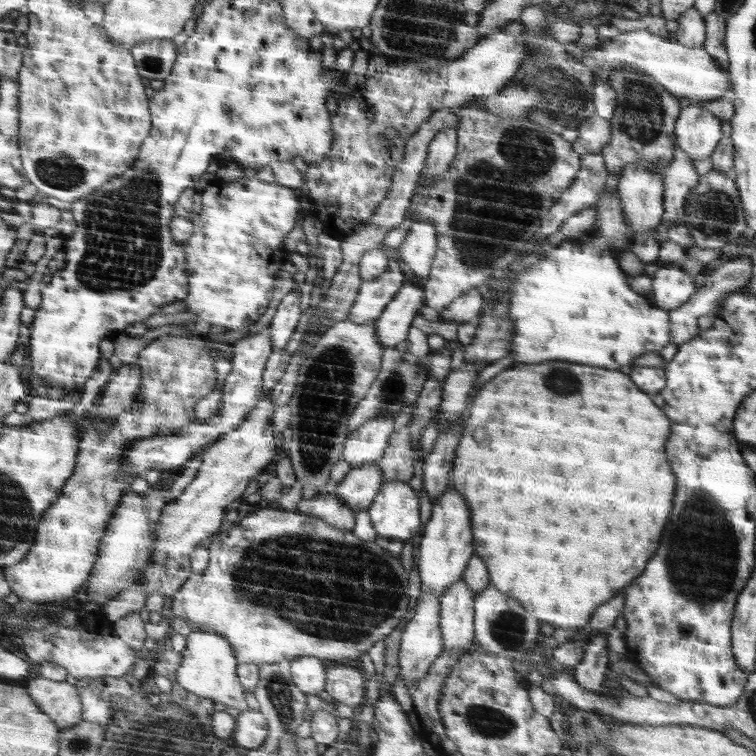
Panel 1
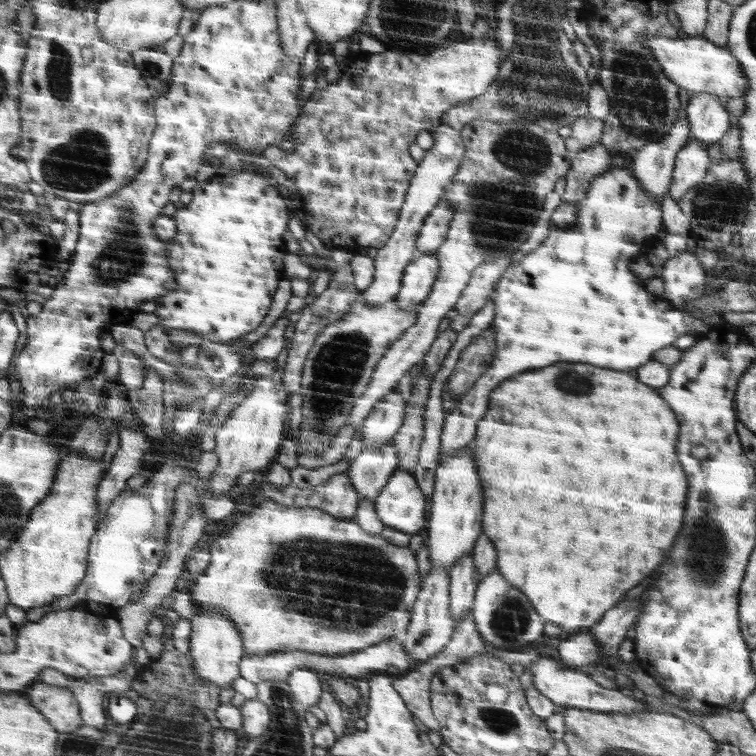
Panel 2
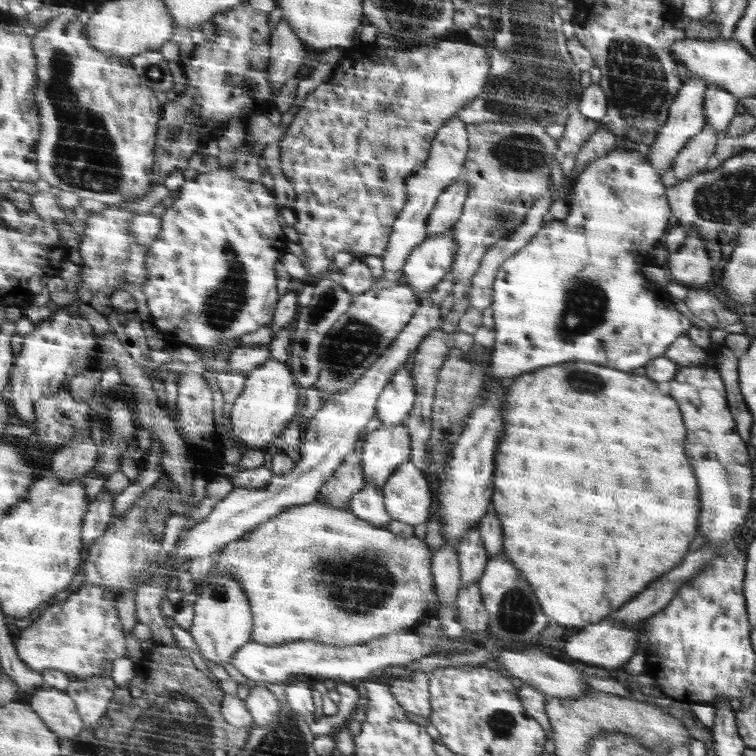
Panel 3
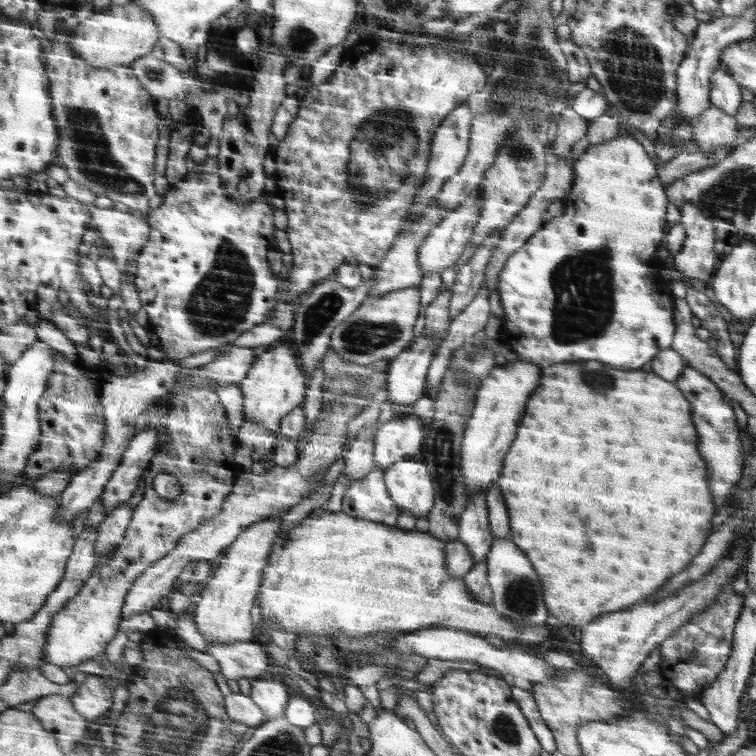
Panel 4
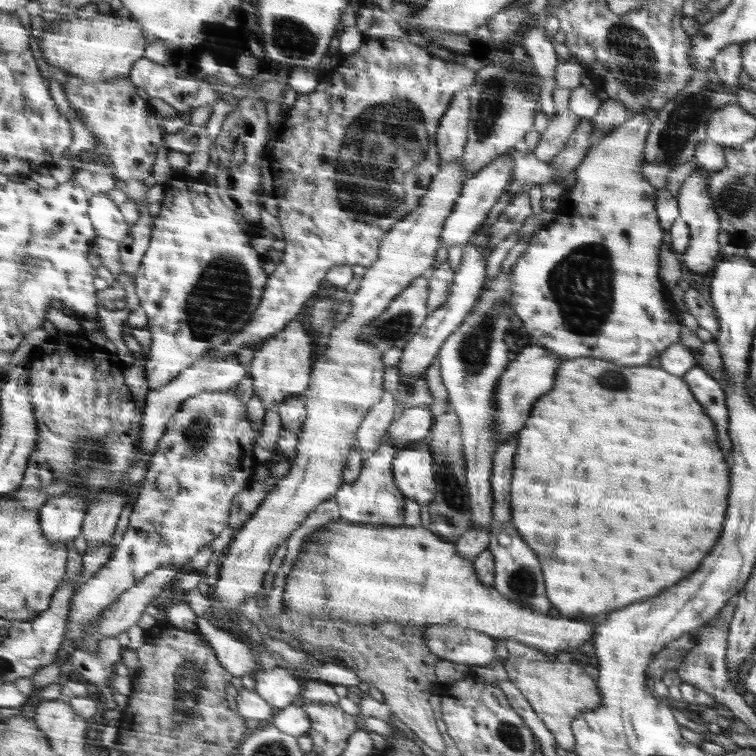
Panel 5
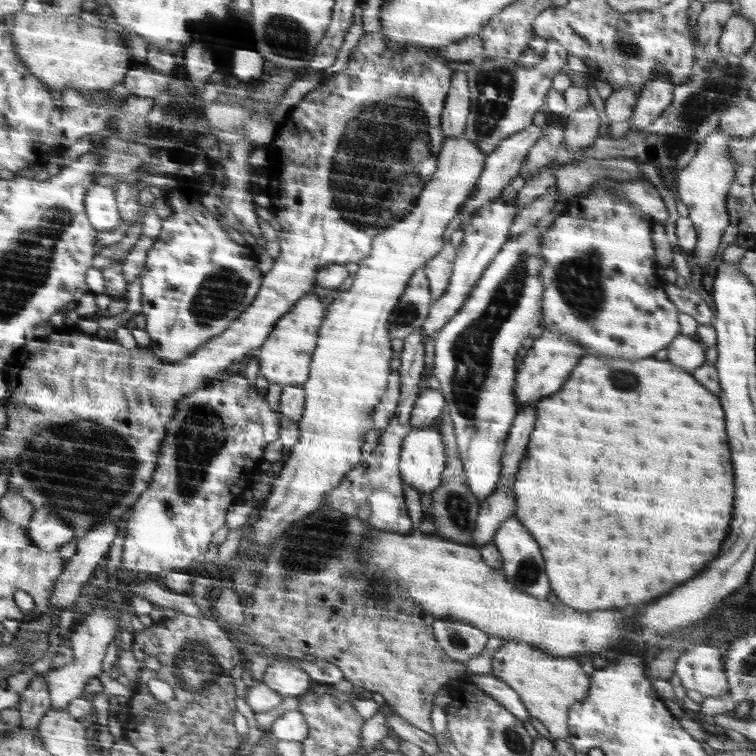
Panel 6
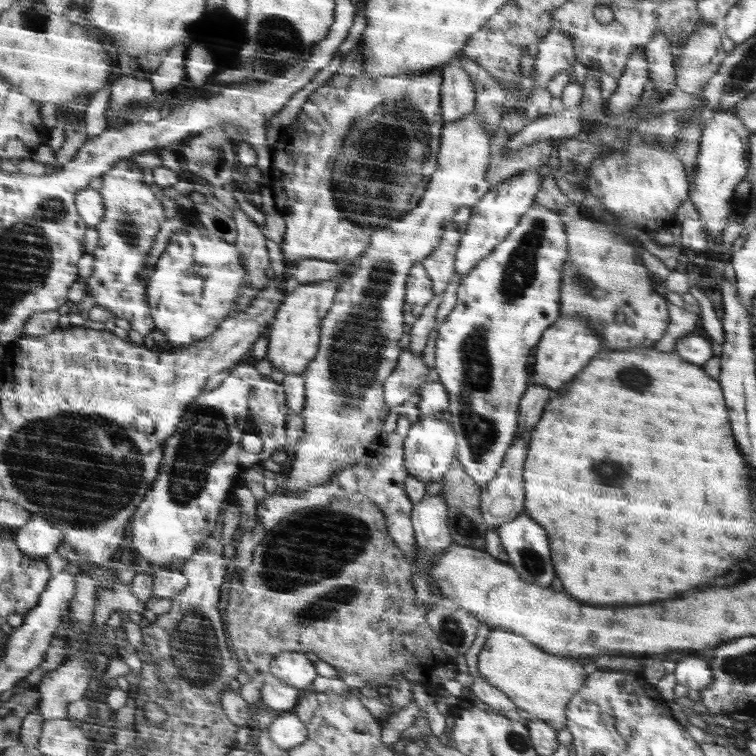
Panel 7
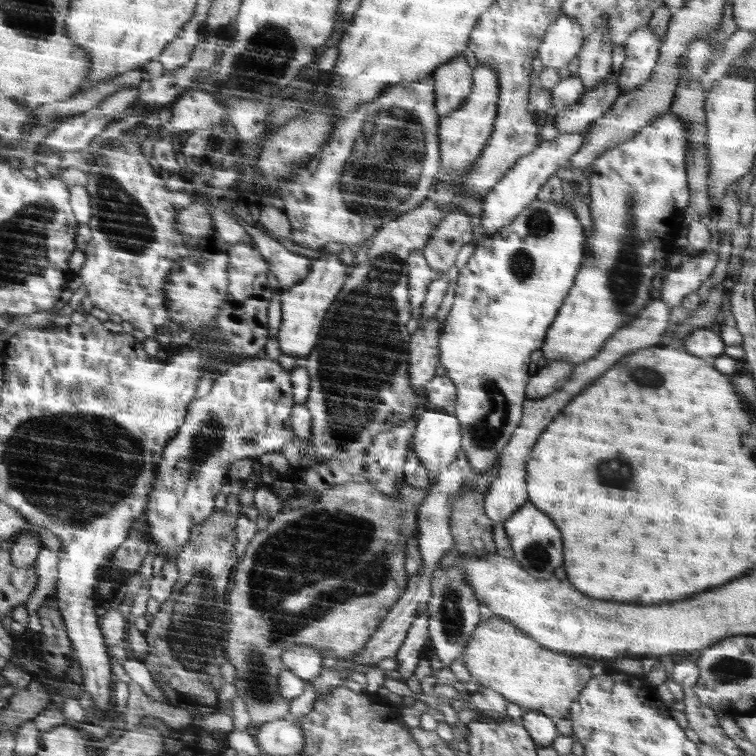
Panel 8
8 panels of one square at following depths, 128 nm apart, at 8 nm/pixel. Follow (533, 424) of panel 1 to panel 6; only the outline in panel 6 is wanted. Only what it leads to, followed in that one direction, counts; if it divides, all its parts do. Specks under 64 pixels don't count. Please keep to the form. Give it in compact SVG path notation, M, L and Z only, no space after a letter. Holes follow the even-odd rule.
M586 354L581 362L577 365L578 370L574 370L574 378L570 378L570 386L566 386L566 390L562 390L562 394L552 394L550 398L542 398L538 402L538 418L536 418L536 428L530 436L526 453L520 460L519 470L513 488L516 496L516 511L514 516L518 517L522 523L526 522L526 529L534 530L534 534L538 534L538 542L542 542L542 550L546 550L546 562L550 562L550 578L554 578L554 594L558 594L558 598L568 604L574 606L576 610L598 610L598 608L622 608L622 606L630 606L630 604L640 604L640 602L648 602L652 598L660 598L664 594L668 594L670 590L674 590L676 586L684 584L688 578L694 578L696 574L700 574L708 562L712 562L718 554L720 554L720 544L726 540L728 532L730 532L730 522L732 520L732 502L735 500L734 486L734 468L732 466L732 456L730 456L730 446L728 438L726 438L726 430L724 430L724 409L720 406L721 402L718 396L714 396L710 390L706 390L692 374L691 371L684 368L678 368L674 364L670 364L668 360L656 360L653 356L644 358L644 360L624 360L624 358L608 358L602 356L588 356Z

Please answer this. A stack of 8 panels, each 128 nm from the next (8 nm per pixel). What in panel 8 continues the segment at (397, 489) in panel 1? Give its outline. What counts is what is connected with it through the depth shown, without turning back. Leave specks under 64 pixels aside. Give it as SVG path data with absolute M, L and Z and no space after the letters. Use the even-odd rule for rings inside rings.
M428 409L413 423L413 449L430 474L439 475L457 461L463 444L461 422L448 410Z

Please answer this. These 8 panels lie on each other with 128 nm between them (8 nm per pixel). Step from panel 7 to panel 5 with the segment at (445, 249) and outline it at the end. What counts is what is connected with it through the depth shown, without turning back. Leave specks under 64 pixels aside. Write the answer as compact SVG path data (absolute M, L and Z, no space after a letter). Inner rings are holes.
M444 260L442 263L436 263L434 269L426 271L423 274L429 282L428 307L429 313L446 304L446 299L450 296L450 289L453 288L456 273L450 267L450 262Z

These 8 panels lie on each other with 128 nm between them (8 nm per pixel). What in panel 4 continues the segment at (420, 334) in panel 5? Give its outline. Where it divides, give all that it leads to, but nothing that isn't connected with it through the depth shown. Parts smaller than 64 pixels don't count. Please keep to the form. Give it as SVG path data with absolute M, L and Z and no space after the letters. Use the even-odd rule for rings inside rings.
M422 333L420 337L414 340L414 344L410 348L406 348L400 354L394 357L389 365L387 372L387 399L396 404L413 406L418 398L425 393L425 382L428 369L435 357L436 346L440 342L440 337L436 333L428 335Z

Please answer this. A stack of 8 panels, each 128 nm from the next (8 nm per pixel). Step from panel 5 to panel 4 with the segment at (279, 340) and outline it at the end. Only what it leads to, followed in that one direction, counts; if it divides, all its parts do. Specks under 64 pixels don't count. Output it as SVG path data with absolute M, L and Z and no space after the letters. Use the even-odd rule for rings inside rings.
M286 339L269 346L264 353L256 356L246 378L238 386L243 394L244 421L254 421L276 434L282 417L298 408L298 404L304 400L306 374L302 371L294 346Z

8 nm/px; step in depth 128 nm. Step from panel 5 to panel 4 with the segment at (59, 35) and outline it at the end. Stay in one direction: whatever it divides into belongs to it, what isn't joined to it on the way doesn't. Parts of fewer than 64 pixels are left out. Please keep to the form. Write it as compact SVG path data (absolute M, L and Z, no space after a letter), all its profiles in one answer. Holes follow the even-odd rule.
M129 2L123 6L112 4L108 8L95 11L90 18L73 29L70 46L94 68L102 70L112 66L130 66L154 48L160 33L150 14L139 7L138 4Z

